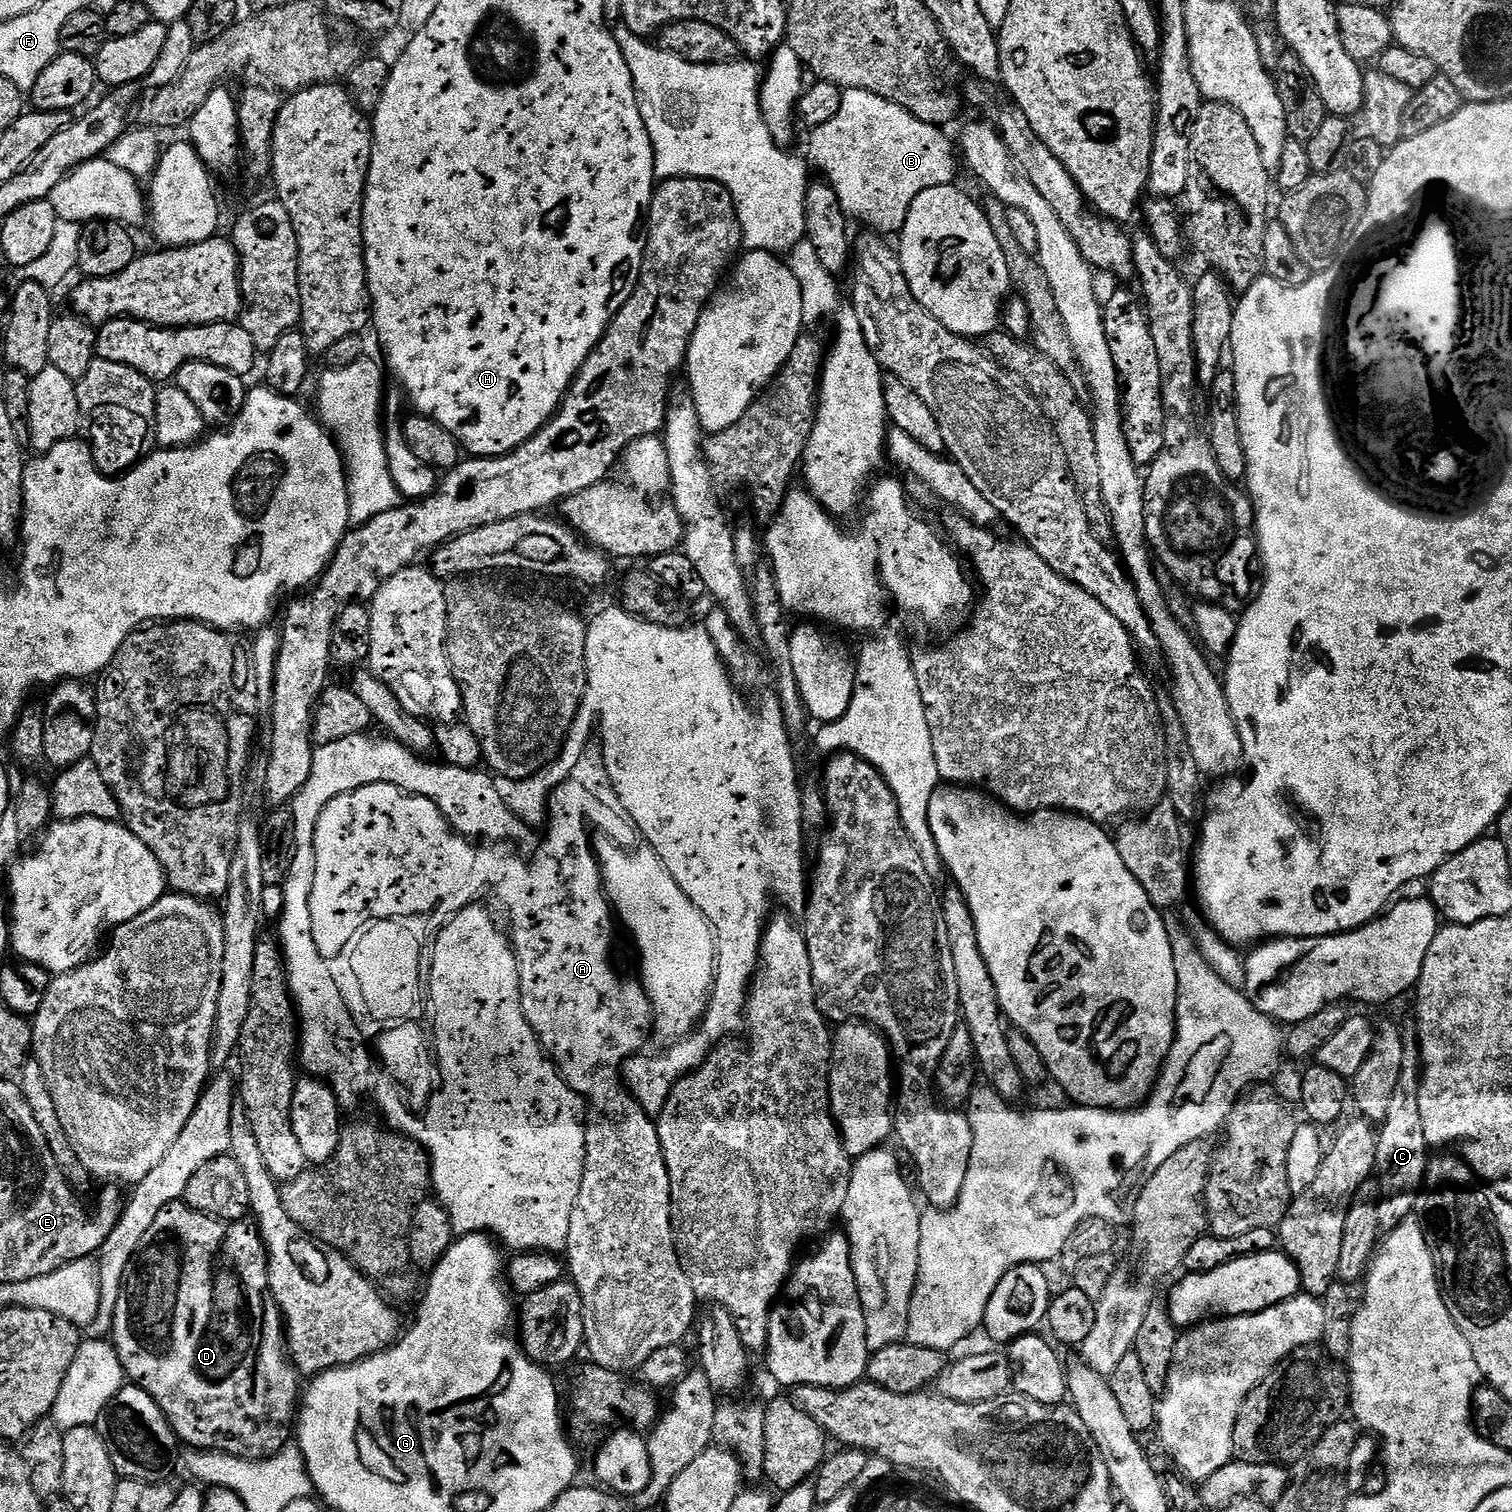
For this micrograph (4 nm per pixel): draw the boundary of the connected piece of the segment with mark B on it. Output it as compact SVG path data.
M849 88L844 92L842 106L838 106L838 114L834 114L830 122L811 129L807 155L810 160L812 155L811 163L820 167L820 172L824 175L821 177L826 178L838 194L838 202L848 217L853 221L868 222L867 227L877 233L898 234L904 229L906 214L910 214L914 198L918 198L922 190L946 186L957 179L958 152L954 147L953 137L951 140L944 132L947 131L943 127L914 118L914 114L884 96L861 88Z

